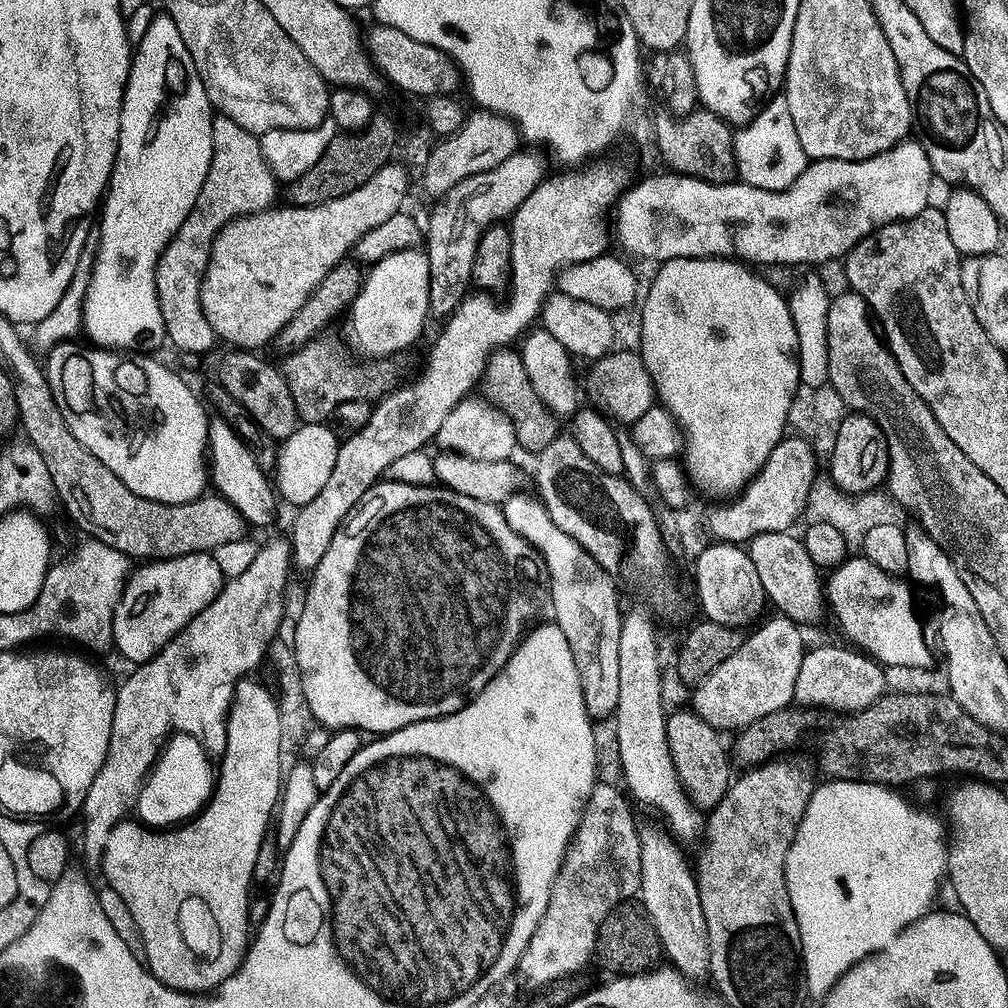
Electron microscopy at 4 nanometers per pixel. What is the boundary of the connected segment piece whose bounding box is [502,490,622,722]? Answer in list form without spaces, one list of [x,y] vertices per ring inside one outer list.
[[[517,490],[503,502],[502,509],[510,529],[525,539],[543,560],[547,587],[550,589],[550,604],[552,600],[552,612],[556,615],[553,616],[554,623],[560,627],[562,634],[566,634],[566,642],[570,642],[570,654],[578,670],[578,682],[582,686],[582,698],[589,716],[596,722],[607,716],[609,719],[618,706],[618,638],[622,615],[622,603],[616,597],[616,584],[612,581],[615,580],[613,573],[603,569],[574,538],[558,528],[535,495],[527,496],[523,490]]]

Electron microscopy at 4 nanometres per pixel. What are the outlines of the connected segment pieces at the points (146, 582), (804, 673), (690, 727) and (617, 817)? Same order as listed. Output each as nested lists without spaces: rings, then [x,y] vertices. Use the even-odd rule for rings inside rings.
[[[191,552],[169,560],[153,560],[139,565],[131,573],[120,605],[112,619],[112,643],[133,665],[144,664],[156,656],[224,587],[226,579],[213,553]]]
[[[828,644],[825,648],[809,647],[802,658],[798,678],[794,685],[795,703],[805,708],[836,708],[841,713],[857,712],[870,706],[885,695],[887,689],[884,668],[871,656],[852,646],[835,648]]]
[[[693,710],[667,713],[666,742],[670,746],[674,770],[678,770],[678,778],[684,783],[689,798],[701,810],[714,807],[724,797],[728,785],[734,779],[734,764],[723,738],[719,731],[708,725]]]
[[[597,783],[580,813],[580,820],[569,839],[571,842],[557,865],[547,908],[514,973],[525,991],[538,992],[558,980],[581,973],[595,955],[601,922],[614,908],[639,893],[641,833],[639,827],[636,828],[629,799],[617,788]]]

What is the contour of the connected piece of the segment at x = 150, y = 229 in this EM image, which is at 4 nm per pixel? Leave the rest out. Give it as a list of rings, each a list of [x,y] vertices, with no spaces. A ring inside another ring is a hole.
[[[159,14],[148,24],[148,29],[140,36],[139,46],[135,49],[132,57],[132,67],[129,70],[128,84],[125,86],[124,101],[121,106],[121,130],[118,134],[117,156],[113,164],[112,176],[109,178],[106,195],[102,200],[102,209],[98,214],[98,226],[100,222],[100,234],[98,233],[98,246],[96,261],[93,264],[93,277],[90,278],[90,286],[86,291],[84,304],[84,319],[82,332],[88,335],[93,345],[98,348],[111,348],[113,350],[152,350],[160,343],[165,343],[164,319],[162,310],[158,302],[156,293],[156,268],[160,264],[160,255],[164,252],[164,247],[175,238],[176,231],[186,222],[202,186],[206,182],[206,174],[210,170],[212,161],[212,117],[214,109],[208,101],[206,90],[203,89],[202,79],[195,69],[194,60],[190,52],[186,50],[186,45],[182,42],[182,37],[178,34],[178,29],[171,18],[165,14]]]

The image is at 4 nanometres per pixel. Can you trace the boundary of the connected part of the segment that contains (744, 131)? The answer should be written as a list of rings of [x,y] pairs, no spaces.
[[[783,95],[771,97],[757,111],[751,122],[735,133],[732,142],[734,168],[740,171],[743,183],[767,192],[783,192],[806,170],[810,163],[802,142],[798,142],[798,130],[794,130],[794,118],[790,118],[790,106]]]

